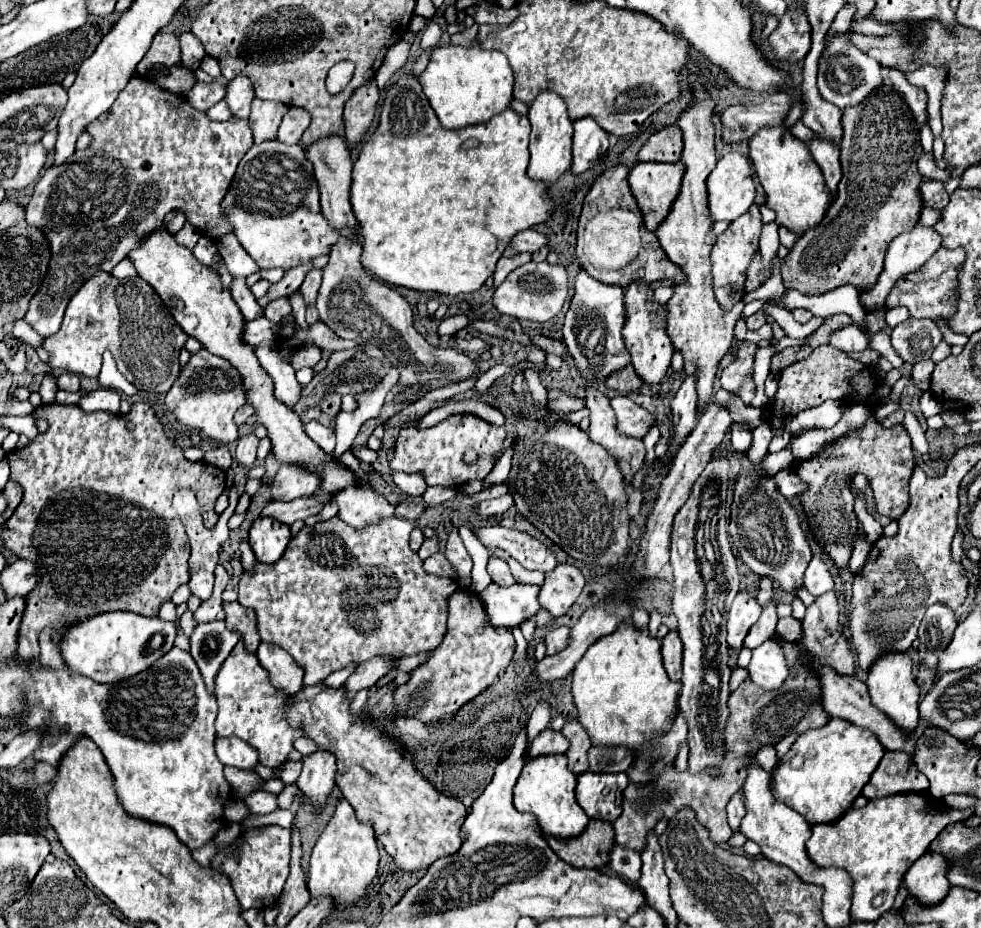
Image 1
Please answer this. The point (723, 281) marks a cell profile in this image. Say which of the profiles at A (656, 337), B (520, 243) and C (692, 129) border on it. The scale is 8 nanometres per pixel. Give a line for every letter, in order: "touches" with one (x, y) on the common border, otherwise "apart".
A: apart
B: apart
C: touches (712, 282)

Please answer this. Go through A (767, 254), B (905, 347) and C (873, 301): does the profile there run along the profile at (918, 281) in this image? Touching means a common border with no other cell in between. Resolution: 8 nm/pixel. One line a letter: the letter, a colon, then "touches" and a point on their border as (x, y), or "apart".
A: apart
B: touches (922, 318)
C: touches (909, 272)

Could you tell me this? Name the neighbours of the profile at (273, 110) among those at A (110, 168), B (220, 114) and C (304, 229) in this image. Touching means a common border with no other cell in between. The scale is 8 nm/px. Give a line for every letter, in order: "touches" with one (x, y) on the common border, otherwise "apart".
A: touches (251, 130)
B: apart
C: touches (264, 140)

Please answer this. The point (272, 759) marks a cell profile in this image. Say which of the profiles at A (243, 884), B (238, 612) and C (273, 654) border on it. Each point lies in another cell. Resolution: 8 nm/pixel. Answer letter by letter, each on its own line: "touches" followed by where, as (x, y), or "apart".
A: apart
B: touches (245, 647)
C: touches (269, 675)

